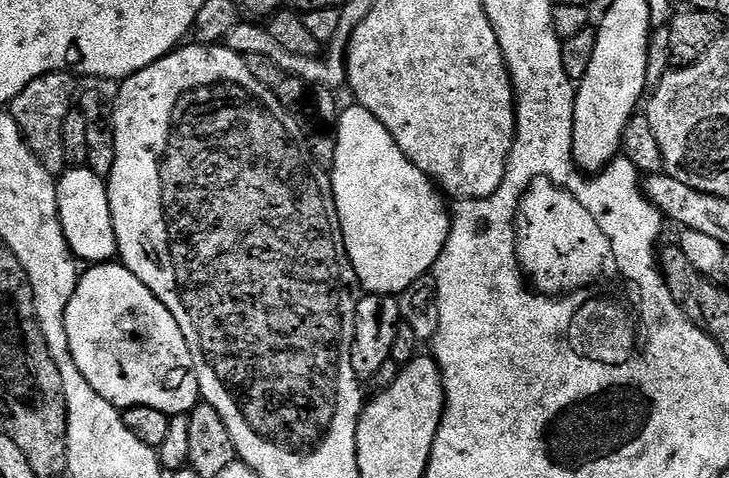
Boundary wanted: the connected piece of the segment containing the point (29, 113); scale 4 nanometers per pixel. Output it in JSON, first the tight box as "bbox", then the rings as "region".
{"bbox":[10,72,78,178],"region":[[[47,72],[44,76],[34,78],[22,94],[12,99],[10,111],[14,122],[19,126],[28,148],[42,162],[42,166],[54,178],[66,168],[66,150],[62,146],[62,122],[66,122],[66,114],[73,111],[74,97],[77,95],[78,87],[74,81],[73,73]]]}

